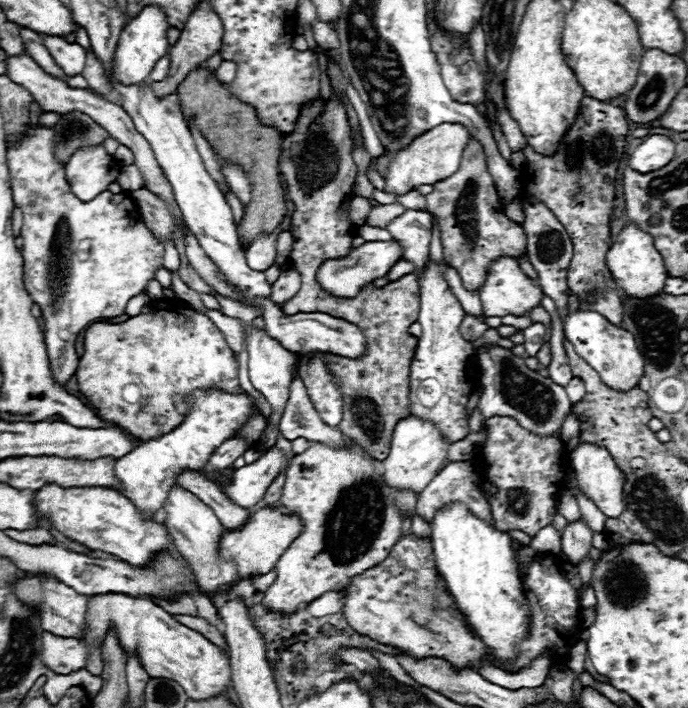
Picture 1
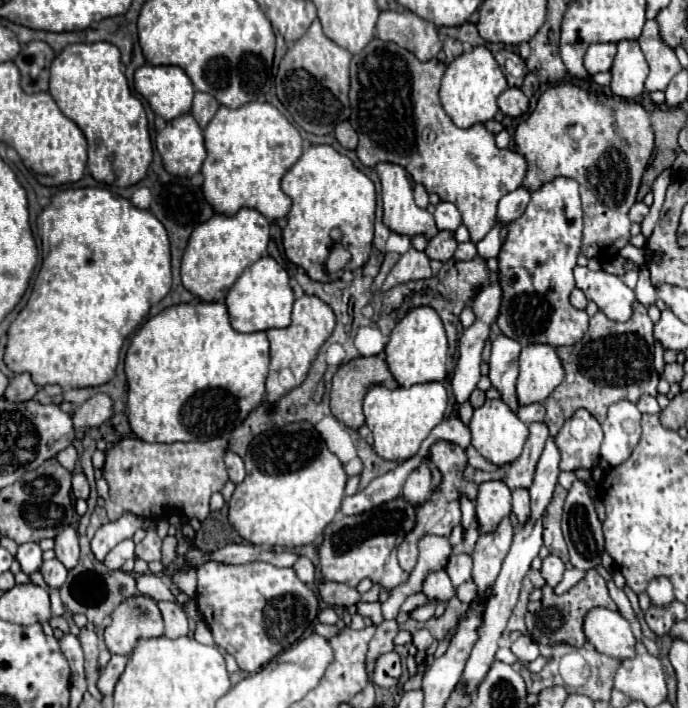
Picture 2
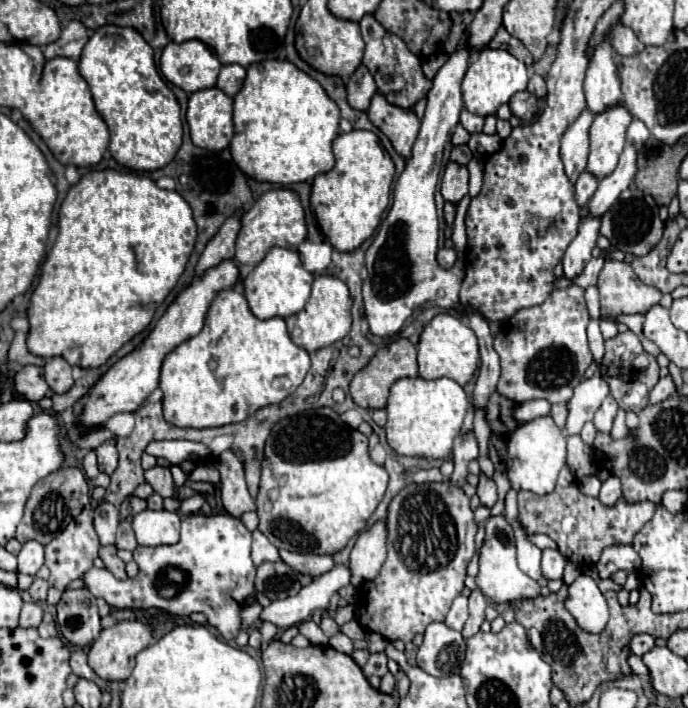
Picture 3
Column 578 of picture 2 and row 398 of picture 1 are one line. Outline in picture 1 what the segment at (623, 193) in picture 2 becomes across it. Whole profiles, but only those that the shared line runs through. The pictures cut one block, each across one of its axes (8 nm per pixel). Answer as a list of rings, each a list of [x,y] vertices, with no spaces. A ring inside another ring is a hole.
[[[160,302],[152,312],[132,316],[122,324],[94,322],[88,326],[84,336],[84,356],[80,358],[76,378],[80,392],[90,400],[102,420],[114,420],[134,432],[134,436],[142,436],[142,440],[160,438],[178,428],[190,412],[184,396],[194,390],[220,388],[230,394],[244,392],[238,380],[238,362],[234,362],[234,352],[228,348],[220,330],[208,316],[198,314],[192,308],[174,308],[168,302]]]

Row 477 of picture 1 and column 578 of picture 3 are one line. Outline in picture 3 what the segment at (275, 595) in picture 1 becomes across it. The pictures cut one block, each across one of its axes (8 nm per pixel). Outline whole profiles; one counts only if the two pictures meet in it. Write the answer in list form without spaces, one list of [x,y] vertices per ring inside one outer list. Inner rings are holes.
[[[572,284],[564,290],[552,290],[544,304],[522,308],[518,314],[502,322],[494,336],[494,350],[498,352],[502,366],[496,392],[514,402],[534,398],[544,398],[550,404],[568,402],[574,386],[592,362],[592,352],[586,340],[588,320],[590,314],[586,310],[584,290]]]

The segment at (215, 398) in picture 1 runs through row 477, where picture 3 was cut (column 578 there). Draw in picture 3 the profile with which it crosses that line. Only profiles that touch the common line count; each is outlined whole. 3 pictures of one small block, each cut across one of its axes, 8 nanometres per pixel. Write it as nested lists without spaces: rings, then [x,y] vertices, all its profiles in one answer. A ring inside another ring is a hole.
[[[584,110],[564,132],[560,144],[560,158],[566,170],[566,176],[574,184],[580,172],[586,168],[588,162],[588,128],[594,120],[594,114]]]

